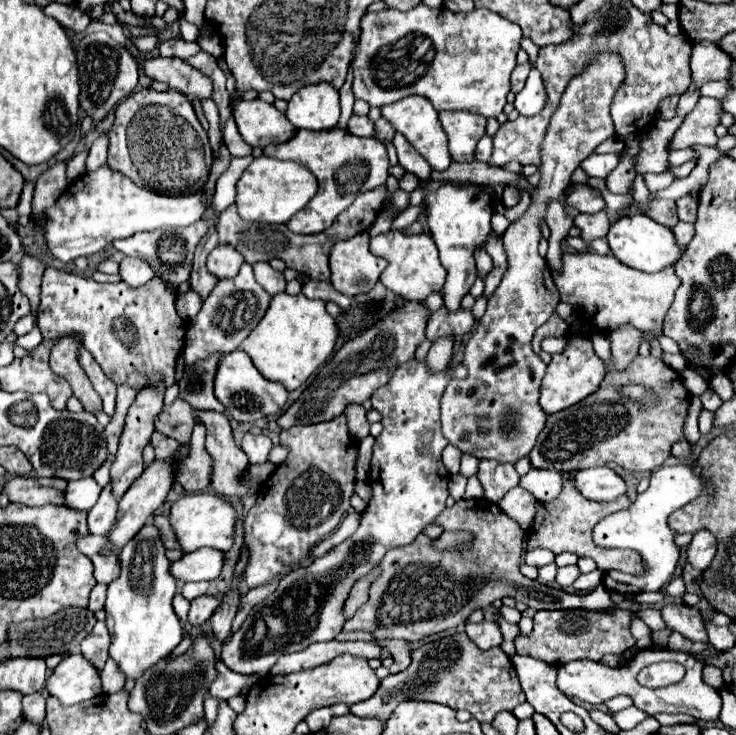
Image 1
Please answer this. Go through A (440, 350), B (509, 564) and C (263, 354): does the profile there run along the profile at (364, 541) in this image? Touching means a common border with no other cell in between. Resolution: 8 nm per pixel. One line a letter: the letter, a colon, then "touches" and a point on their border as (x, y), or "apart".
A: touches (435, 373)
B: touches (400, 546)
C: apart

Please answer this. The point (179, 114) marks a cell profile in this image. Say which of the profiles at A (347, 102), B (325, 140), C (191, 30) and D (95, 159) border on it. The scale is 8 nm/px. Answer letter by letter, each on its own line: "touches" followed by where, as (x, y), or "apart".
A: apart
B: apart
C: apart
D: touches (108, 148)

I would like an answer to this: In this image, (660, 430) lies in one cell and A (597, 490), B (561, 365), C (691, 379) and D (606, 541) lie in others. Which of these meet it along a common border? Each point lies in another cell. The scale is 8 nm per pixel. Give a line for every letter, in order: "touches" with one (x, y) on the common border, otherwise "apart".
A: touches (592, 466)
B: touches (581, 399)
C: touches (684, 385)
D: touches (656, 468)

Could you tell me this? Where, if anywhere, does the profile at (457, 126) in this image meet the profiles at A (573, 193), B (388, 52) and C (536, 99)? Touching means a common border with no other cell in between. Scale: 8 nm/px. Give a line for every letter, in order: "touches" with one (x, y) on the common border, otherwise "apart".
A: apart
B: touches (465, 110)
C: apart

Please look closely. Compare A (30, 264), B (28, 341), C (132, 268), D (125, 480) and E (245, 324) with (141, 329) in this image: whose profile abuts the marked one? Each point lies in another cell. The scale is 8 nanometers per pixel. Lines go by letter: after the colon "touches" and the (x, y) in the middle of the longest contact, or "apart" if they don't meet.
A: touches (39, 291)
B: touches (40, 331)
C: touches (139, 285)
D: touches (151, 388)
E: touches (185, 338)

